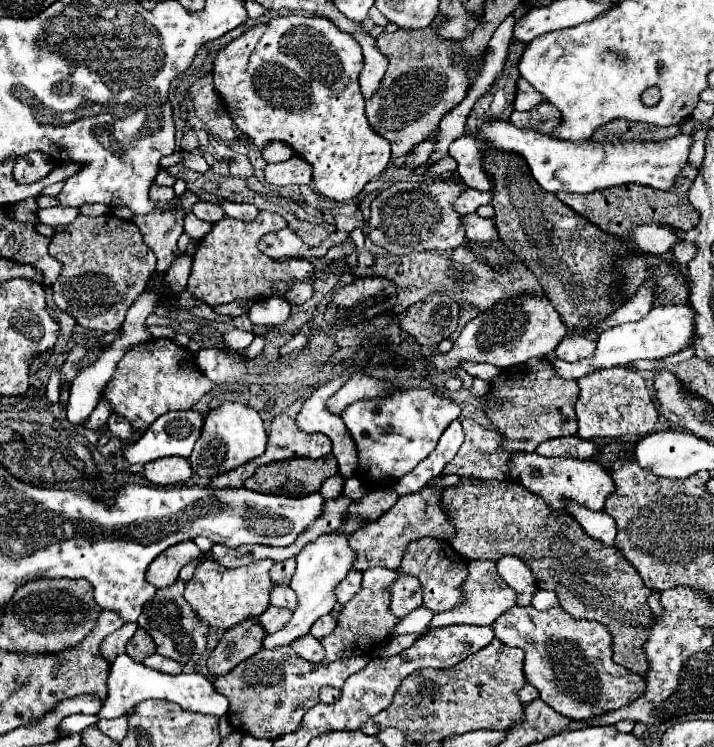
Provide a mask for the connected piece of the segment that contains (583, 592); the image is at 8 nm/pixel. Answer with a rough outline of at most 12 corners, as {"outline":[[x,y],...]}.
{"outline":[[512,478],[442,492],[466,560],[516,556],[646,676],[650,588]]}

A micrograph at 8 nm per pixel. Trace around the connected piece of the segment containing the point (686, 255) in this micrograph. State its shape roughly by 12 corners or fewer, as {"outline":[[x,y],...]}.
{"outline":[[680,240],[670,256],[688,264],[696,256],[694,244]]}

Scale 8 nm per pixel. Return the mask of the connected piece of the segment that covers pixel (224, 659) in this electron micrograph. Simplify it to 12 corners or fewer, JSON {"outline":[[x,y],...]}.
{"outline":[[250,618],[226,630],[206,660],[224,676],[262,648],[262,626]]}

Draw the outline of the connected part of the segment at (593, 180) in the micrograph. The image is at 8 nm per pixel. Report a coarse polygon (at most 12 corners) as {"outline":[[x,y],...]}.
{"outline":[[492,120],[450,144],[462,180],[492,190],[480,146],[526,158],[546,192],[670,190],[692,136],[572,144]]}

